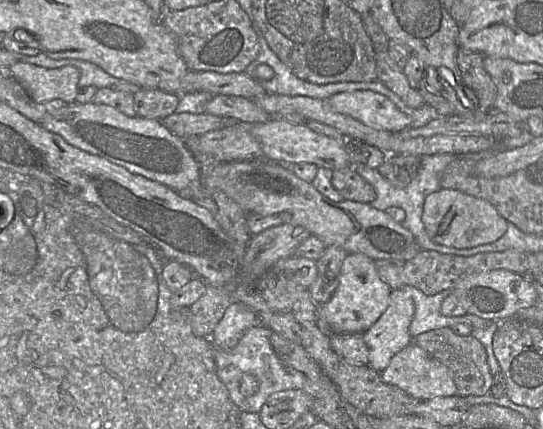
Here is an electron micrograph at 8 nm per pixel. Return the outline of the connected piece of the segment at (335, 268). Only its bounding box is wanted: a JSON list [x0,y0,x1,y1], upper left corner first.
[309,246,347,308]

